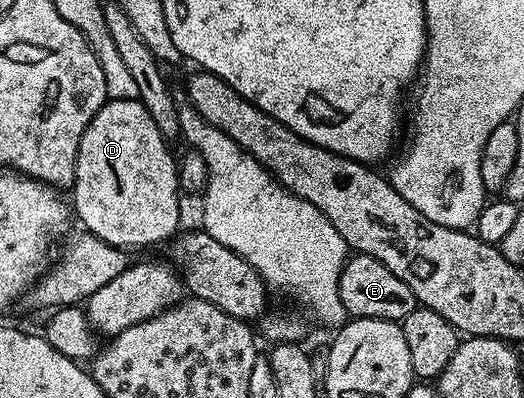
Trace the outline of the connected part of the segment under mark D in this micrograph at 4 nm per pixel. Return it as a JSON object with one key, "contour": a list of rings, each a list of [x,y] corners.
{"contour":[[[133,99],[104,102],[81,136],[75,161],[73,214],[78,221],[79,218],[83,221],[82,229],[86,233],[95,234],[110,246],[132,248],[166,243],[180,229],[179,174],[175,171],[175,158],[167,142],[142,102]]]}

